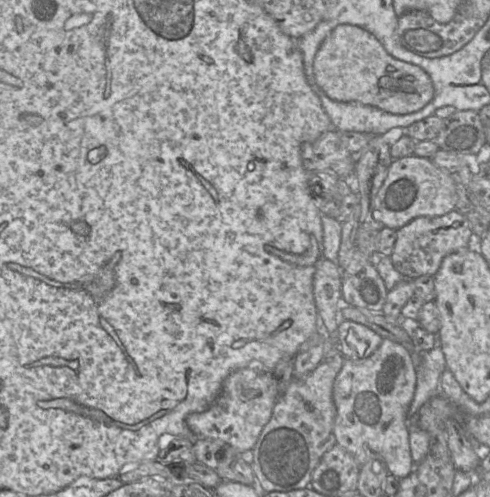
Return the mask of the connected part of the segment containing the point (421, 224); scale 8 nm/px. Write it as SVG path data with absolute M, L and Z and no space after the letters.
M456 209L442 216L417 217L396 230L396 241L390 259L404 279L434 277L447 255L468 247L472 233L469 222Z

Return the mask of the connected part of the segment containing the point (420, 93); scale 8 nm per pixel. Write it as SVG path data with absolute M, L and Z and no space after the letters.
M351 24L336 26L321 43L314 58L314 78L319 88L338 102L358 102L391 114L417 112L434 97L429 75L419 66L391 56L369 31Z

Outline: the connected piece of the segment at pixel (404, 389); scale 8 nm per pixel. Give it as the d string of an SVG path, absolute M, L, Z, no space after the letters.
M383 339L367 358L344 359L333 384L336 444L349 452L359 466L372 459L382 459L389 474L397 479L408 476L415 466L410 455L407 427L407 413L415 387L416 371L410 353L389 339Z

